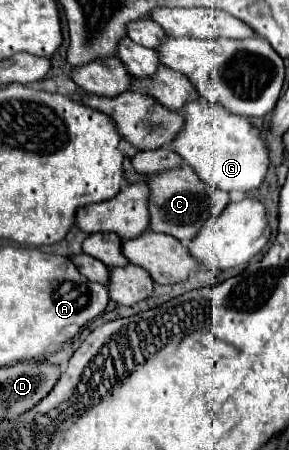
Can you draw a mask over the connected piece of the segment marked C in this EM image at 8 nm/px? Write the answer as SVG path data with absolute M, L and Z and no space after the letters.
M179 165L175 169L149 175L149 191L149 229L155 233L173 235L181 243L193 239L193 235L197 235L197 231L201 231L201 227L213 219L213 215L219 215L229 203L227 193L217 187L209 187L203 179L197 179L189 165Z

